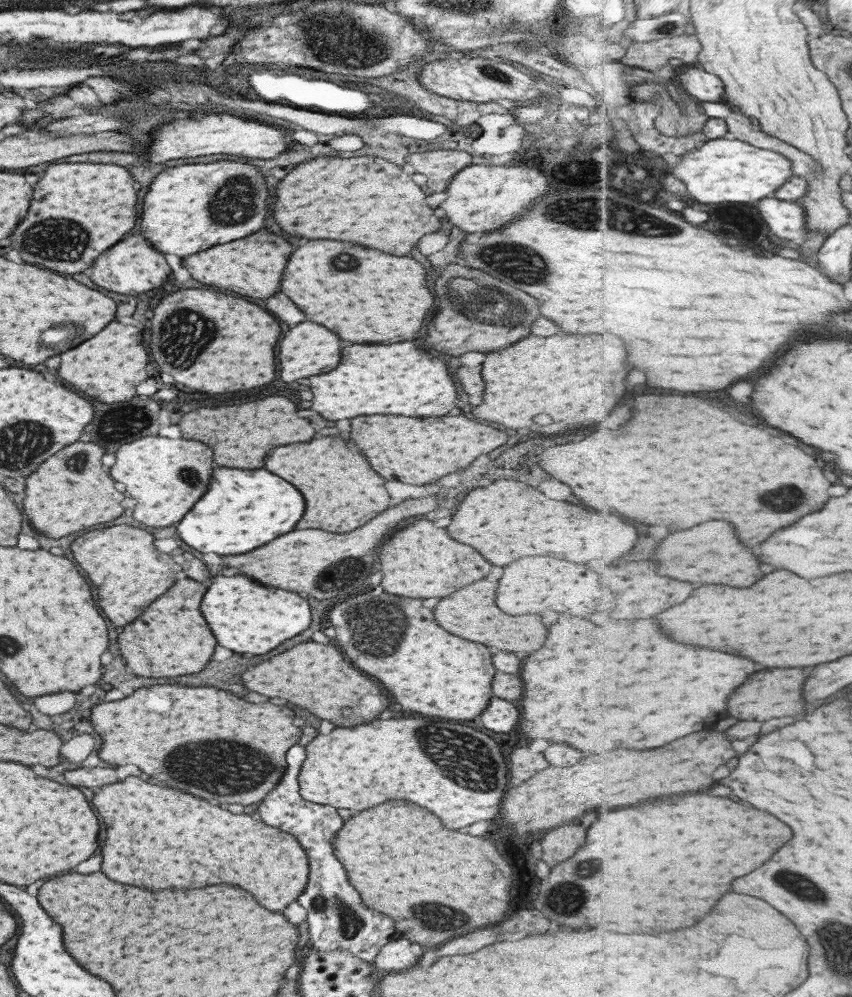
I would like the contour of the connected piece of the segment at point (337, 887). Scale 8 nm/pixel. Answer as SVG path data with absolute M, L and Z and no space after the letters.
M291 746L287 750L283 774L275 788L258 802L257 818L261 818L267 826L294 836L306 854L308 881L297 902L306 910L309 946L322 951L345 949L359 960L373 963L379 948L391 941L393 922L387 916L363 906L359 894L349 882L345 882L345 870L335 860L331 848L331 840L343 826L343 820L331 806L313 804L300 797L297 775L304 758L305 750L301 746Z

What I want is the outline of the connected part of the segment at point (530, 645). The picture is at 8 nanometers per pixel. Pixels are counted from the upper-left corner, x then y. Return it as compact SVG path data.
M477 580L477 582L471 582L469 586L455 590L455 594L441 598L433 608L435 624L453 636L459 636L471 642L481 642L483 646L493 646L497 650L509 650L509 652L537 650L545 640L545 626L533 614L507 616L499 612L493 604L495 588L497 588L497 582Z

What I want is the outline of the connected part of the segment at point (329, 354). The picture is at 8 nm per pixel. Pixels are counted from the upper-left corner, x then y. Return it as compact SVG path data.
M301 322L289 328L283 338L277 342L279 350L279 376L283 382L293 382L297 378L315 376L327 370L333 370L339 364L339 338L331 334L327 328L315 322Z

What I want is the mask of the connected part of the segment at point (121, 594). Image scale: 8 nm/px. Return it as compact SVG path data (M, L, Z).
M125 524L85 532L71 542L71 554L95 588L97 606L115 626L125 626L135 620L147 604L175 582L175 574L181 572L181 566L153 548L151 534Z

